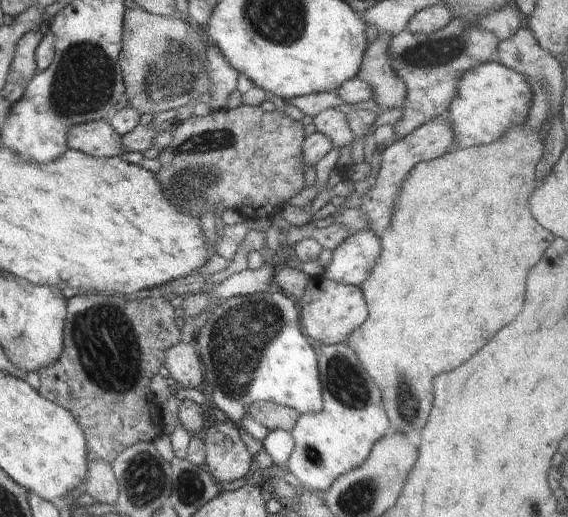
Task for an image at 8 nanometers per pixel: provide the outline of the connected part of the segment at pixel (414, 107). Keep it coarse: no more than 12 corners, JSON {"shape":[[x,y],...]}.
{"shape":[[457,17],[388,41],[406,87],[403,139],[447,115],[462,73],[498,41]]}

